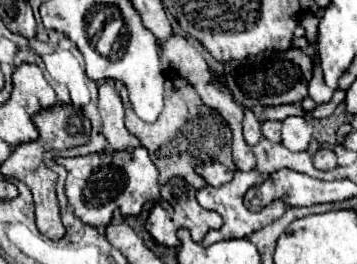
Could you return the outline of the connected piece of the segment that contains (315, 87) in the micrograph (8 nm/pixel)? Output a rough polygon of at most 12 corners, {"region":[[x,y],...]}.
{"region":[[318,52],[314,56],[314,76],[308,96],[318,105],[329,102],[334,94],[322,80]]}

